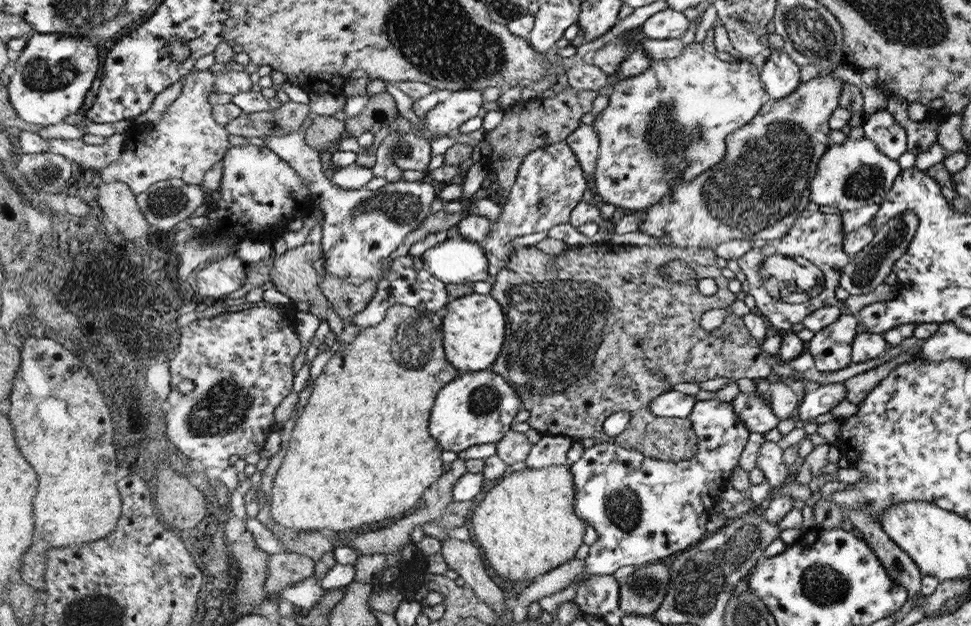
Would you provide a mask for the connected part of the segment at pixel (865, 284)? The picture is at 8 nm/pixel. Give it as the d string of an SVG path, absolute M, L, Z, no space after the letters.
M912 211L904 212L903 216L895 217L884 223L876 231L874 239L852 258L852 262L842 271L840 287L849 295L866 295L872 293L884 283L885 278L894 270L894 264L906 254L918 229L918 217Z

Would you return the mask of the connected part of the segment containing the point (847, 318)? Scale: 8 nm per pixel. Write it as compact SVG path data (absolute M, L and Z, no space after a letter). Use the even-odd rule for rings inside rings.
M844 312L836 322L825 326L806 342L808 353L816 363L815 370L834 372L854 364L851 354L858 323L858 318Z

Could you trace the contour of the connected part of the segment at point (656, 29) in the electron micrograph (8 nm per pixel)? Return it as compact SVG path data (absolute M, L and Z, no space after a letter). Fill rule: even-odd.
M670 8L656 12L640 27L640 33L654 40L681 39L689 31L689 20Z

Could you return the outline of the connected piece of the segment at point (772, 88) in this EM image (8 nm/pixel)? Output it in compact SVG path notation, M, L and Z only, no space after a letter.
M772 48L762 68L762 79L770 100L780 100L795 91L800 82L800 66L783 50Z

